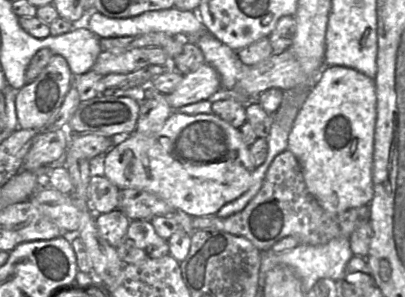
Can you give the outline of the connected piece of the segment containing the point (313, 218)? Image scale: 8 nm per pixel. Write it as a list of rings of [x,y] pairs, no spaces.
[[[285,150],[274,158],[266,172],[260,190],[244,209],[228,217],[195,216],[192,217],[192,226],[194,230],[219,230],[244,237],[260,251],[268,251],[276,242],[288,236],[295,238],[299,244],[306,245],[322,245],[335,238],[349,238],[351,233],[366,221],[370,221],[369,205],[352,208],[338,214],[324,210],[308,191],[297,158],[290,150]]]

